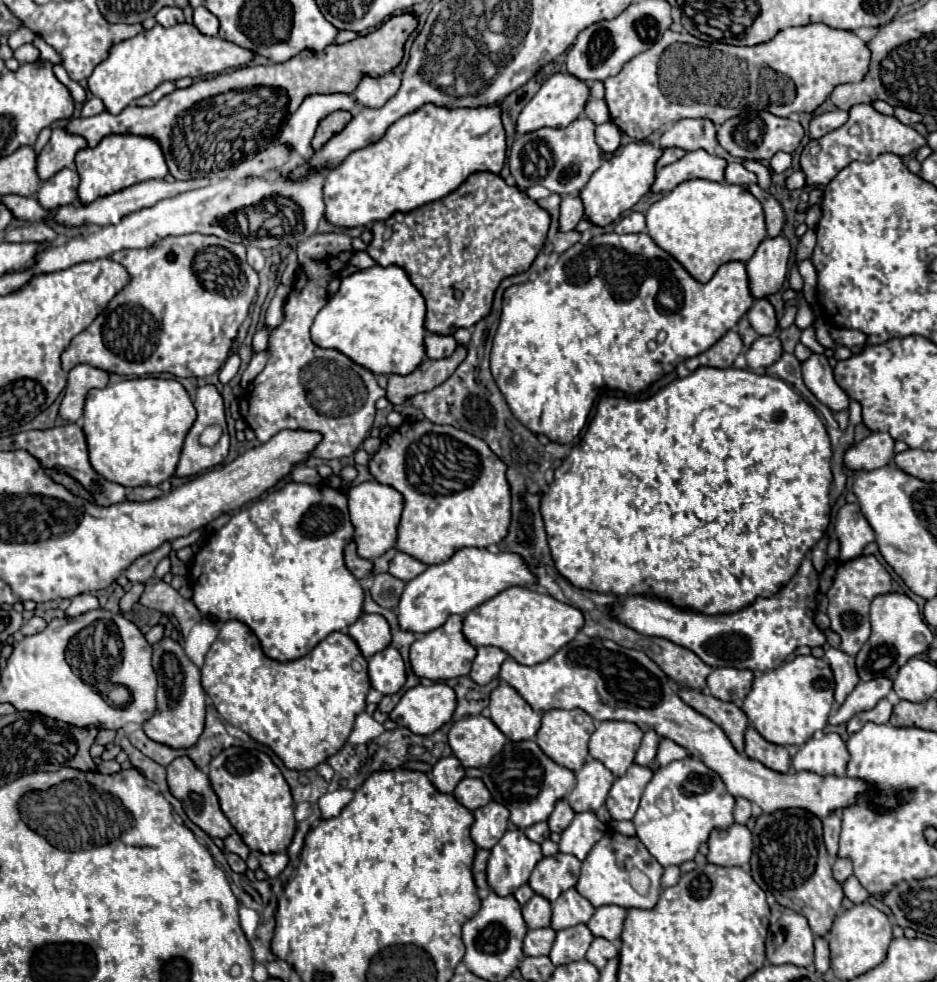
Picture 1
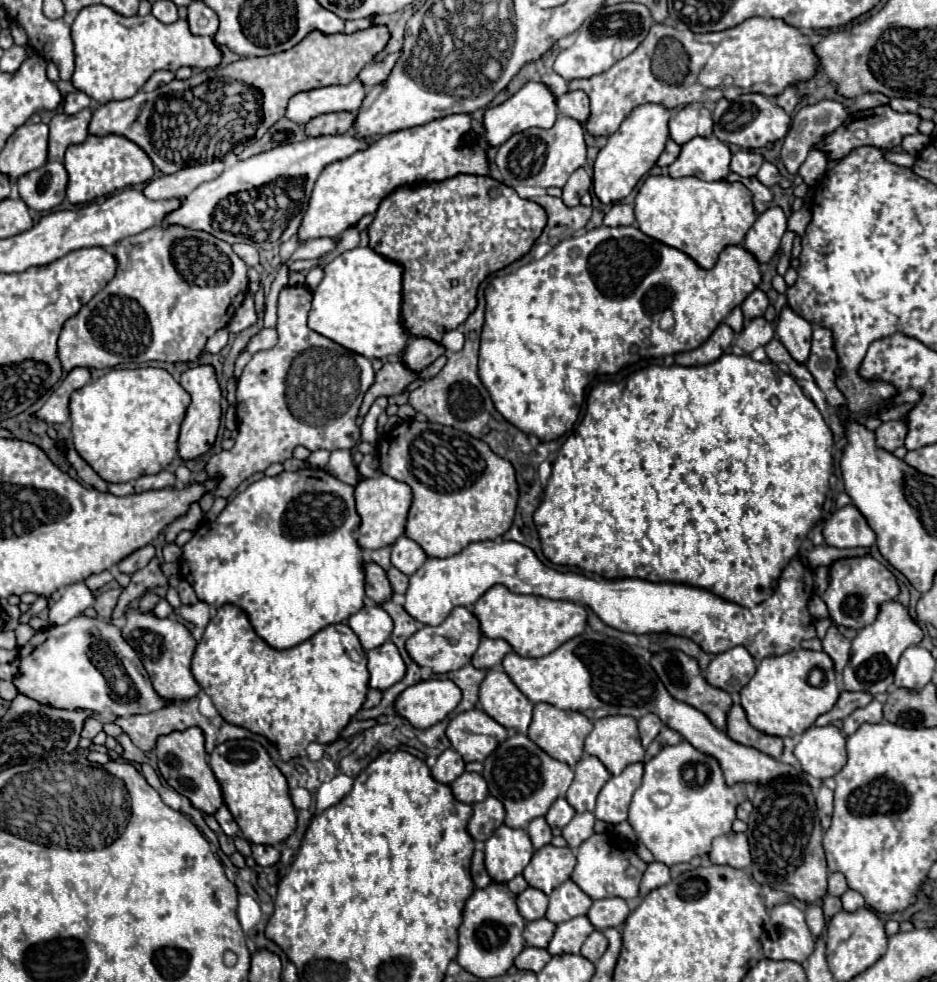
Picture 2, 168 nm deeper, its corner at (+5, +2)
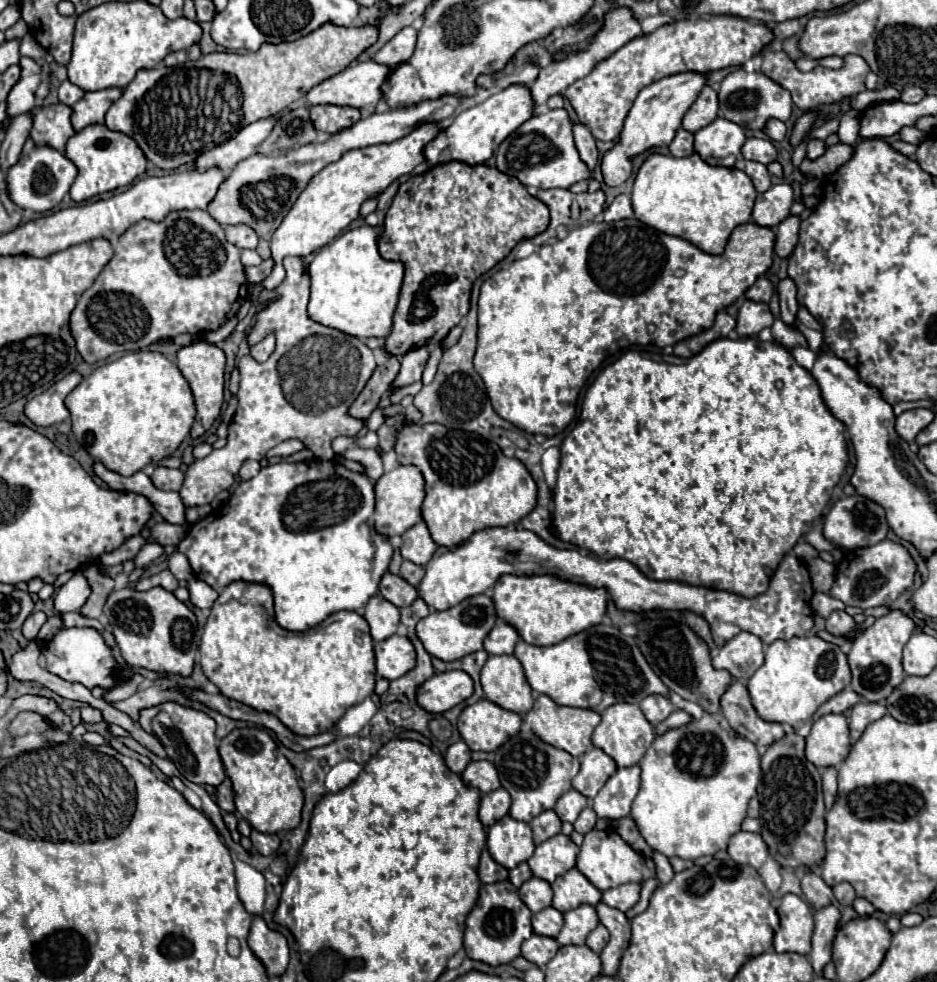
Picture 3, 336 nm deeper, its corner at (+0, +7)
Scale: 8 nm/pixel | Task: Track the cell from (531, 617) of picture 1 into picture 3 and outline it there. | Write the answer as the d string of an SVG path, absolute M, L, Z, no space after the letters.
M502 575L492 589L496 617L512 625L526 643L538 647L556 645L590 625L598 625L606 615L606 597L604 589L590 589L586 585L576 585L550 575Z

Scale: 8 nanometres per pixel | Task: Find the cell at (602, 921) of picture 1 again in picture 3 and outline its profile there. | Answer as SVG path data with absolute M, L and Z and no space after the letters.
M626 883L626 885L620 885L620 887L616 887L616 889L604 891L604 893L602 893L602 903L626 913L630 907L636 905L638 897L640 897L640 883L638 883L638 885Z

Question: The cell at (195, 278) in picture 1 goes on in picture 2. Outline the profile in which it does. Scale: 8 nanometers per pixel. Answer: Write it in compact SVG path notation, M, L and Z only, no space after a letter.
M155 226L155 228L149 228L141 234L123 238L121 242L117 242L111 248L111 254L117 260L115 276L75 316L71 316L65 322L65 326L59 334L59 358L61 358L63 370L67 370L67 372L73 368L115 368L119 364L141 364L141 362L151 362L151 360L157 360L157 362L193 362L205 350L207 338L211 338L217 330L221 330L229 324L229 320L233 318L235 310L241 306L241 302L247 294L249 280L247 280L245 262L241 262L241 258L237 258L237 254L231 250L231 246L227 242L213 238L213 234L205 234L203 230L189 230L185 226Z

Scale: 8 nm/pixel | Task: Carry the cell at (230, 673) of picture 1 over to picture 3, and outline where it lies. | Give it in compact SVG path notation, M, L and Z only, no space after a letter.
M244 581L224 587L210 609L200 641L200 665L224 697L276 715L302 737L330 731L352 705L374 693L376 675L364 617L338 611L308 631L292 633L276 623L270 589Z

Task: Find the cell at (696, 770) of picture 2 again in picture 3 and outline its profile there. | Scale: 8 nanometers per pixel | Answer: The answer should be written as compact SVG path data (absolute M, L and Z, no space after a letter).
M704 713L702 719L692 719L682 729L670 729L656 737L646 755L640 761L642 785L632 803L632 819L638 825L640 835L646 843L666 855L668 859L678 855L682 859L696 859L702 855L714 855L726 849L728 839L740 831L746 817L746 807L752 797L756 797L756 787L760 783L760 755L754 743L726 731L718 721Z

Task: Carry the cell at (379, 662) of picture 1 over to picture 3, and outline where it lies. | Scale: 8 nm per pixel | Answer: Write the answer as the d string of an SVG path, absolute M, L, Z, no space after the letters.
M394 635L386 641L374 643L376 673L388 681L394 681L408 673L416 663L416 651L408 637Z

